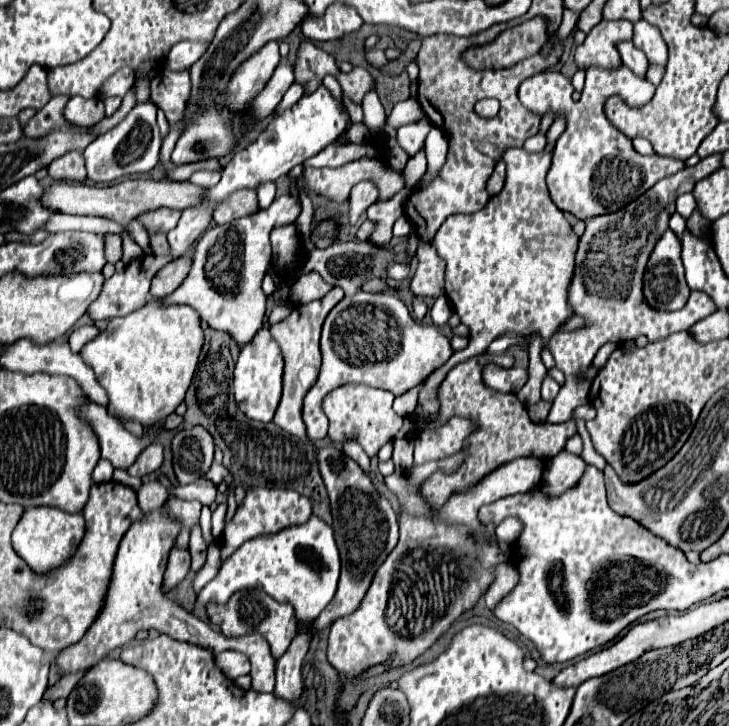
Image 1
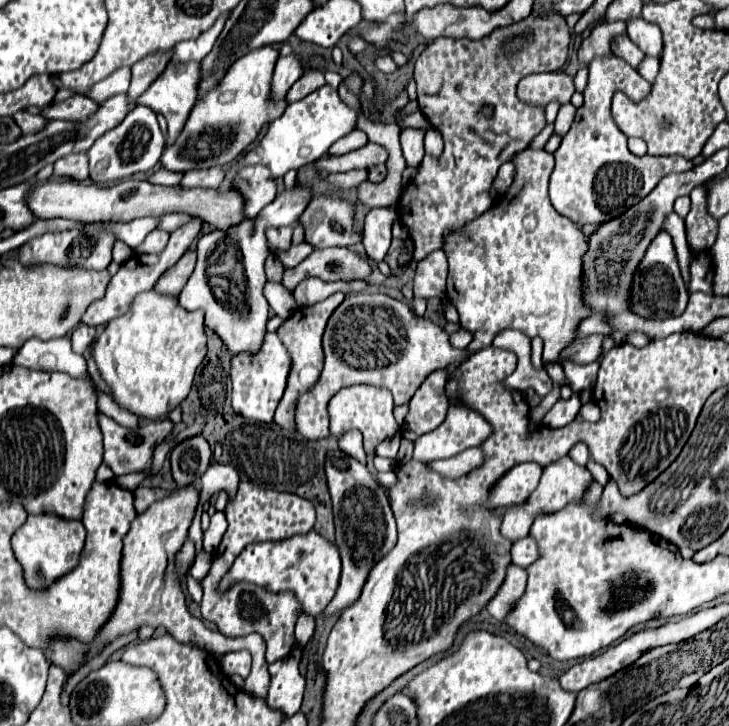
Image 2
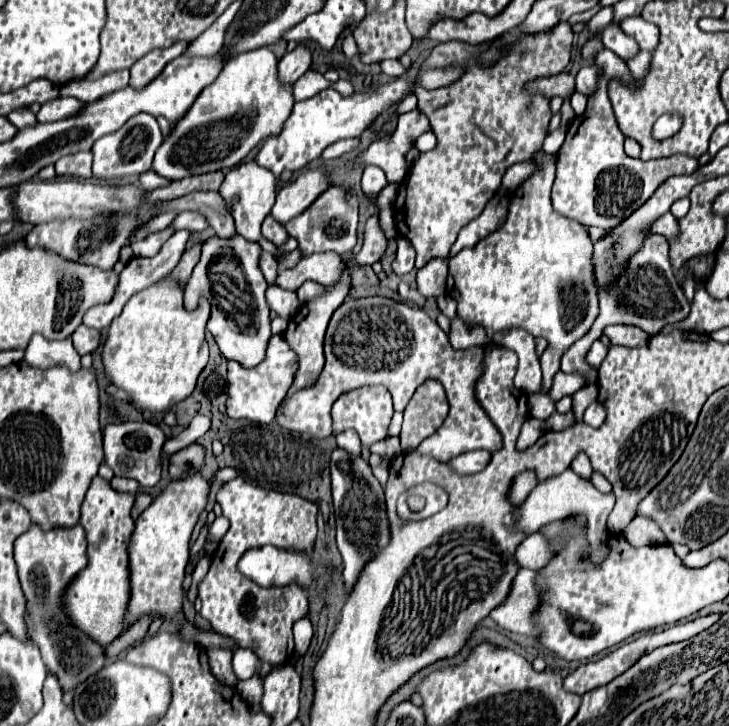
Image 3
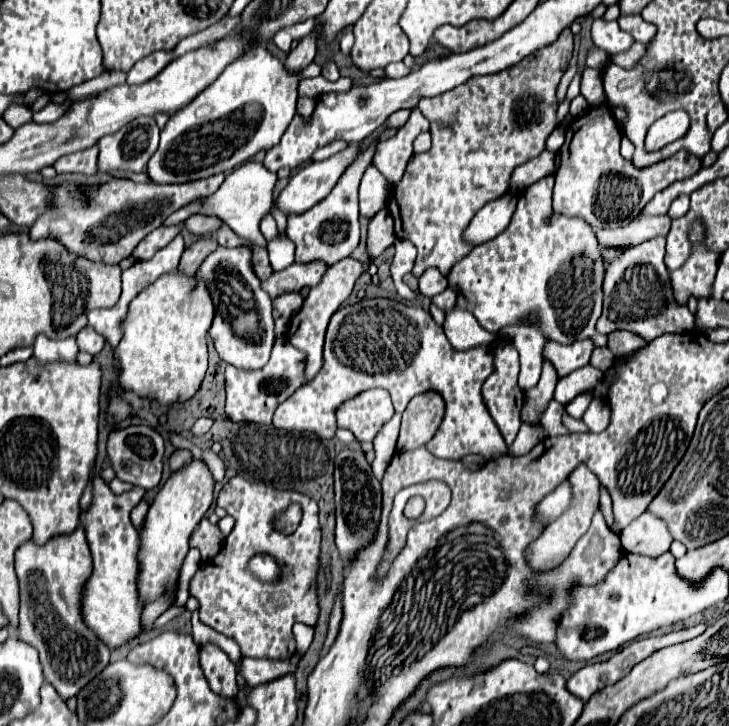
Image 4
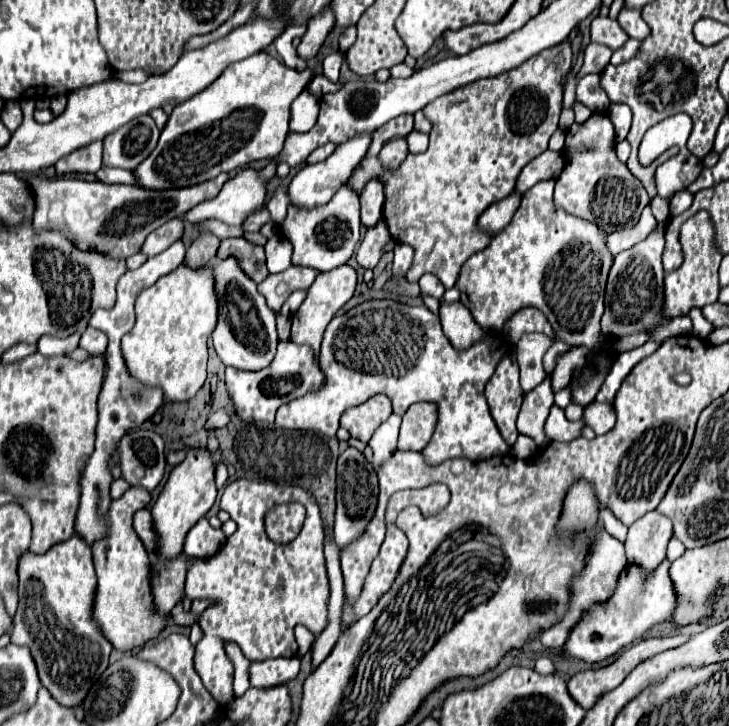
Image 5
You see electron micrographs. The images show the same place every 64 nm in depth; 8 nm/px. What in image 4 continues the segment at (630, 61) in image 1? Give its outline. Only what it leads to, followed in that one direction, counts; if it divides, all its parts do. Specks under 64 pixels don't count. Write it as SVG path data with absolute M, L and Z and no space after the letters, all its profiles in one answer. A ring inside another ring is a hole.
M596 18L591 26L591 38L592 42L598 46L598 48L604 48L608 50L610 54L616 54L616 52L624 52L632 46L634 38L628 36L628 32L620 30L618 22L606 22L602 18Z

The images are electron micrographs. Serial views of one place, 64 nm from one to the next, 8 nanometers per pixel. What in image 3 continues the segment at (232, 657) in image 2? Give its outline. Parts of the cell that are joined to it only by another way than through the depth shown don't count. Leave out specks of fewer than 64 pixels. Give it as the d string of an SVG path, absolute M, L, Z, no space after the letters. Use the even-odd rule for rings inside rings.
M238 648L238 650L234 652L232 666L234 666L234 674L238 676L238 680L248 680L248 678L252 678L254 674L260 674L260 676L264 678L264 676L268 676L270 670L274 668L274 666L270 666L270 664L262 662L262 660L254 656L254 652L242 650L242 648Z

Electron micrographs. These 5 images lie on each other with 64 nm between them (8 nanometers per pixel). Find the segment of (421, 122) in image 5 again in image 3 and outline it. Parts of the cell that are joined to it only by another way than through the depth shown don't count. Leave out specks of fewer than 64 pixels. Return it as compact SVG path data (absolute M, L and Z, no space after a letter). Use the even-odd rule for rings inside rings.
M416 108L398 118L398 128L388 140L376 140L360 158L360 166L374 164L384 170L388 182L400 184L406 176L406 154L410 152L414 140L430 130L428 118Z

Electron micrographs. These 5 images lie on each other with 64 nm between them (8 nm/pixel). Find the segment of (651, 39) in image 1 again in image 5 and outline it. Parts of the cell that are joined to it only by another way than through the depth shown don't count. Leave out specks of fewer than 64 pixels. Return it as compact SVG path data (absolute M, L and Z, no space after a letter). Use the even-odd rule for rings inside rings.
M624 6L624 8L620 10L620 14L618 14L618 22L620 22L620 26L624 28L624 32L626 32L630 38L642 40L644 36L648 36L648 24L642 20L638 8L628 8L628 6Z

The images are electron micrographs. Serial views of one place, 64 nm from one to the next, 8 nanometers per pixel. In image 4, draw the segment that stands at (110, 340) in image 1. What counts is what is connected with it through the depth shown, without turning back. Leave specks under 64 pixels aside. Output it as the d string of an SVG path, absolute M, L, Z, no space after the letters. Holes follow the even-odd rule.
M172 270L144 288L130 304L124 336L116 348L122 388L136 392L140 398L154 398L162 406L190 400L208 368L206 334L212 320L214 302L206 282L198 276Z

